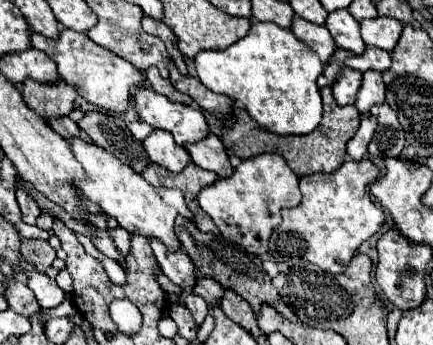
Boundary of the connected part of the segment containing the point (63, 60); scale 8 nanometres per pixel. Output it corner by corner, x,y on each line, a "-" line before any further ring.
30,27
30,39
32,39
32,47
48,51
48,55
56,61
60,77
64,81
72,83
86,101
90,101
92,105
96,105
100,109
126,111
132,89
142,85
142,81
144,81
144,75
136,67
132,67
128,61
116,57
108,49
96,45
84,33
76,33
72,29
62,29
60,37
48,39

